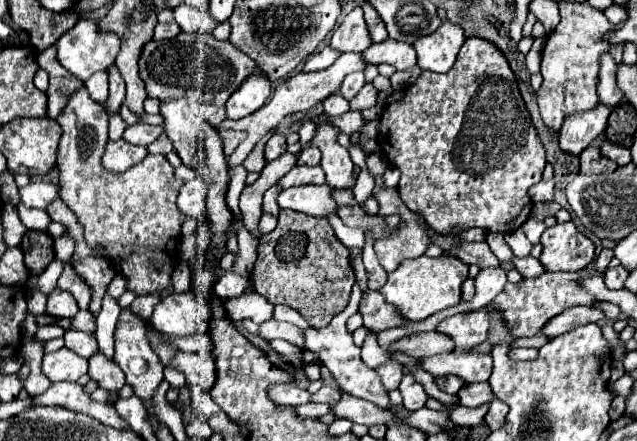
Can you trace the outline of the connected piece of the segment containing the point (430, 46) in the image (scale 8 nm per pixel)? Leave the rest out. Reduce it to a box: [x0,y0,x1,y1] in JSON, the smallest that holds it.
[414,22,464,72]

